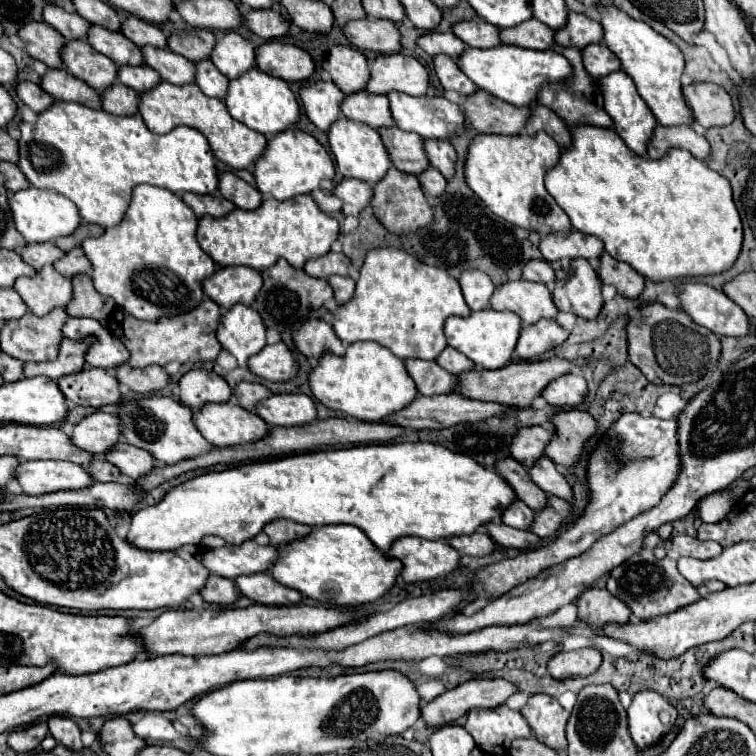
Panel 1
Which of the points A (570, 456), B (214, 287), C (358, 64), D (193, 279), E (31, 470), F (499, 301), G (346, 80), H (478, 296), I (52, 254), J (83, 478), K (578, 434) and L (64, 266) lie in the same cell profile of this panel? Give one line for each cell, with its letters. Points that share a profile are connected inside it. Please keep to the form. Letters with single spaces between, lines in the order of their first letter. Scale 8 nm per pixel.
A K
B
C G
D
E J
F
H
I
L

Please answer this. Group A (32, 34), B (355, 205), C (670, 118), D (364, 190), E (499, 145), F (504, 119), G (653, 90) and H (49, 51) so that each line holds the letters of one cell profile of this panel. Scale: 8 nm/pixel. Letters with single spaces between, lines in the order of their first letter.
A H
B D
C G
E
F

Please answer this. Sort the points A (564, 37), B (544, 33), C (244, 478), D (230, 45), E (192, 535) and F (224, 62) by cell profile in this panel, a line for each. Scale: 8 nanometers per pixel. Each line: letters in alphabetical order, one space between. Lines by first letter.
A
B
C E
D F

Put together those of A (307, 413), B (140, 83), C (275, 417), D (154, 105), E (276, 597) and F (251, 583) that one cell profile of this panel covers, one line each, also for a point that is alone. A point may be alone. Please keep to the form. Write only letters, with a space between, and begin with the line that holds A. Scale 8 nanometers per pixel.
A C
B
D
E F

